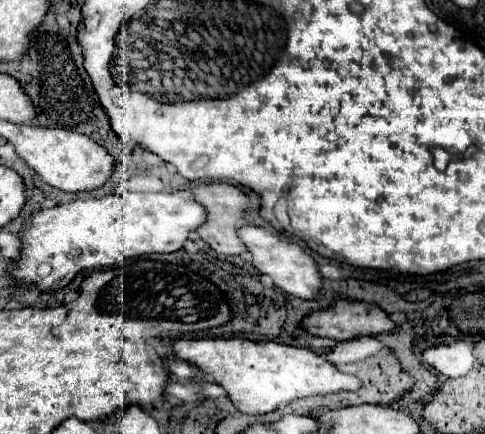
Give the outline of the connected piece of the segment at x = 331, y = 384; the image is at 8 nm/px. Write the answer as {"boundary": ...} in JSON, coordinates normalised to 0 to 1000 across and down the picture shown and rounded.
{"boundary":[[[427,779],[427,783],[361,783],[357,811],[386,834],[410,843],[427,871],[460,889],[480,931],[518,959],[567,949],[575,935],[608,917],[670,912],[695,903],[728,903],[744,894],[744,876],[728,862],[695,853],[641,802],[592,797],[575,788],[513,788],[497,779]]]}

